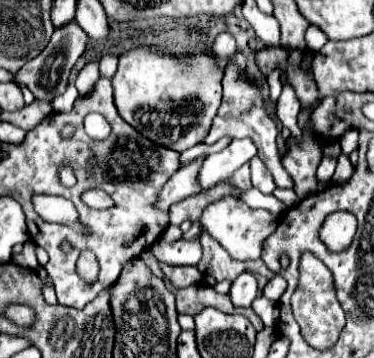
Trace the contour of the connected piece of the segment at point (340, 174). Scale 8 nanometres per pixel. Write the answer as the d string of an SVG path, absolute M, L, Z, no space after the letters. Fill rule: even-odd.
M341 154L340 156L341 157L337 160L338 165L336 166L335 173L332 178L332 182L334 184L347 182L354 173L354 167L351 165L349 157L343 157L346 156L344 154Z

